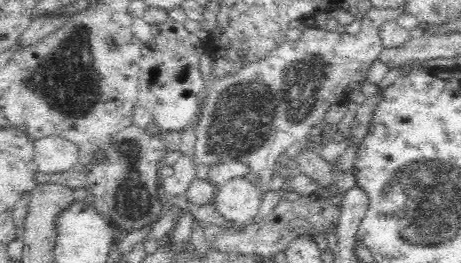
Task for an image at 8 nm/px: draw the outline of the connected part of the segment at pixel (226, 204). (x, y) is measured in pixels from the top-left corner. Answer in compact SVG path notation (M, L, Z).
M236 178L217 191L213 207L228 226L245 227L258 215L262 199L255 184Z

